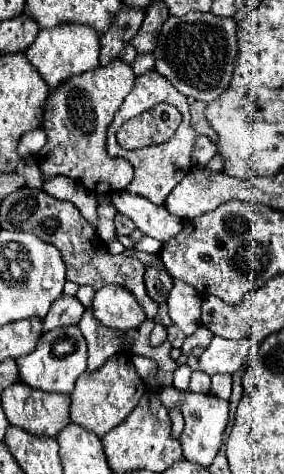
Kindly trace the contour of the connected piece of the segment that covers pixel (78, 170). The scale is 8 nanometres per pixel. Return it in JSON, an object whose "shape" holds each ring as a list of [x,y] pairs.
{"shape":[[[119,57],[111,65],[95,67],[63,81],[45,101],[41,129],[47,133],[47,143],[37,155],[37,165],[43,175],[67,175],[93,195],[107,191],[123,191],[133,179],[133,165],[129,161],[115,161],[105,151],[107,127],[113,121],[121,101],[133,89],[135,73],[129,63]]]}

